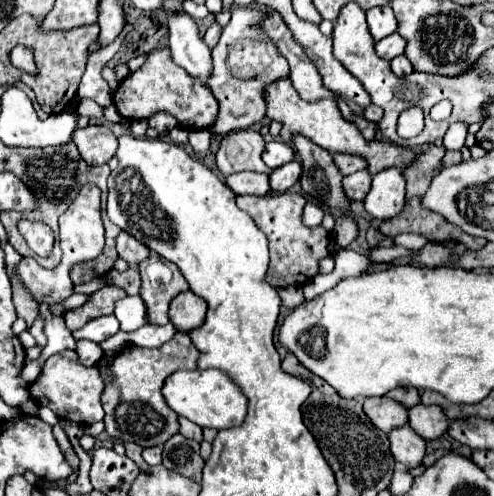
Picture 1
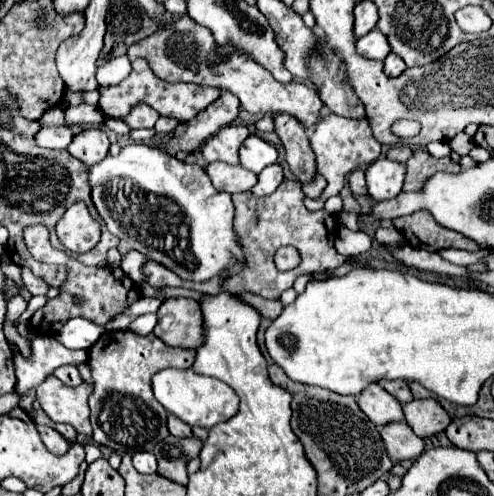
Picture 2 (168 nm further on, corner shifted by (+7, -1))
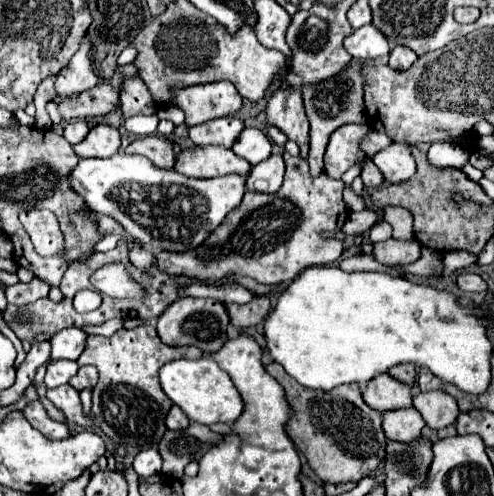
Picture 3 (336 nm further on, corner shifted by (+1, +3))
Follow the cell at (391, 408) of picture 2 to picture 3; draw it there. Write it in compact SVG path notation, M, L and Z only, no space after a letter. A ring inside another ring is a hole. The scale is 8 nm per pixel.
M382 373L378 377L374 377L372 381L368 381L366 389L362 391L364 401L380 411L394 411L394 409L404 409L412 405L412 389L396 379L392 379L388 373Z

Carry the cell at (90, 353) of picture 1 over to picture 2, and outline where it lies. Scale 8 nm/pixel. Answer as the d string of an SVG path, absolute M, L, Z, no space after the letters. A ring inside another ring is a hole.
M64 365L60 369L54 371L54 375L64 383L64 385L70 385L70 387L76 387L82 383L82 377L80 377L80 371L74 367L74 365Z

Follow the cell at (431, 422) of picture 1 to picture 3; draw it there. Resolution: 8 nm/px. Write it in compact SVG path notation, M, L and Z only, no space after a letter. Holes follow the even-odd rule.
M428 391L414 395L414 409L420 411L422 419L430 429L444 429L458 417L456 401L444 391Z

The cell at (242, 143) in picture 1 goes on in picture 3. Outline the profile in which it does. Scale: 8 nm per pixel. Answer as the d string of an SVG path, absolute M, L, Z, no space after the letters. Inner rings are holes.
M220 117L220 119L212 119L208 123L190 127L190 139L200 145L220 145L226 149L232 149L234 141L238 139L238 135L242 133L244 123L236 117Z

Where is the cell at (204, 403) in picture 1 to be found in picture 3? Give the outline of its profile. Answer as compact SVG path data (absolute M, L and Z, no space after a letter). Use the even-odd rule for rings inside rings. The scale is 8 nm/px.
M208 355L202 359L190 361L190 359L178 359L172 363L166 363L160 369L160 385L164 393L188 415L190 421L212 425L212 423L232 423L242 415L244 403L240 399L240 393L236 391L230 375L222 371Z

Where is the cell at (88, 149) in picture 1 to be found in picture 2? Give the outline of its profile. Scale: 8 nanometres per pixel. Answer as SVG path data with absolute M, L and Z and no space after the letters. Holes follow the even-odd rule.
M84 129L72 139L68 153L90 167L100 163L108 155L108 149L110 141L102 129Z

